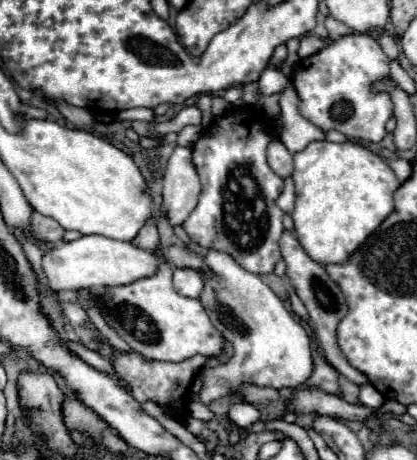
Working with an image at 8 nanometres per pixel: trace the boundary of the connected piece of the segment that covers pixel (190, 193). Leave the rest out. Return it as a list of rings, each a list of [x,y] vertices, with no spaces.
[[[175,146],[163,176],[163,212],[169,222],[183,224],[195,210],[201,194],[201,180],[193,164],[193,150]]]

